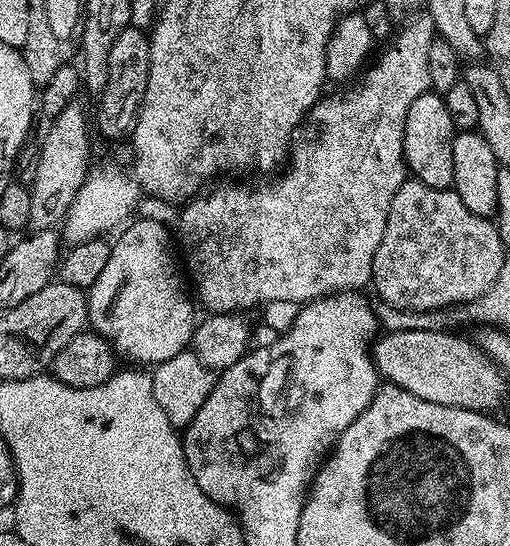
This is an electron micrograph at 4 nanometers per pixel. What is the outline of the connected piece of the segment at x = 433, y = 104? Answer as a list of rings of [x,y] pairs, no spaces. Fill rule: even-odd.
[[[430,90],[417,97],[417,101],[409,105],[409,113],[405,116],[403,162],[408,172],[433,189],[448,190],[453,184],[453,141],[456,134],[453,117],[449,117],[442,94]]]

